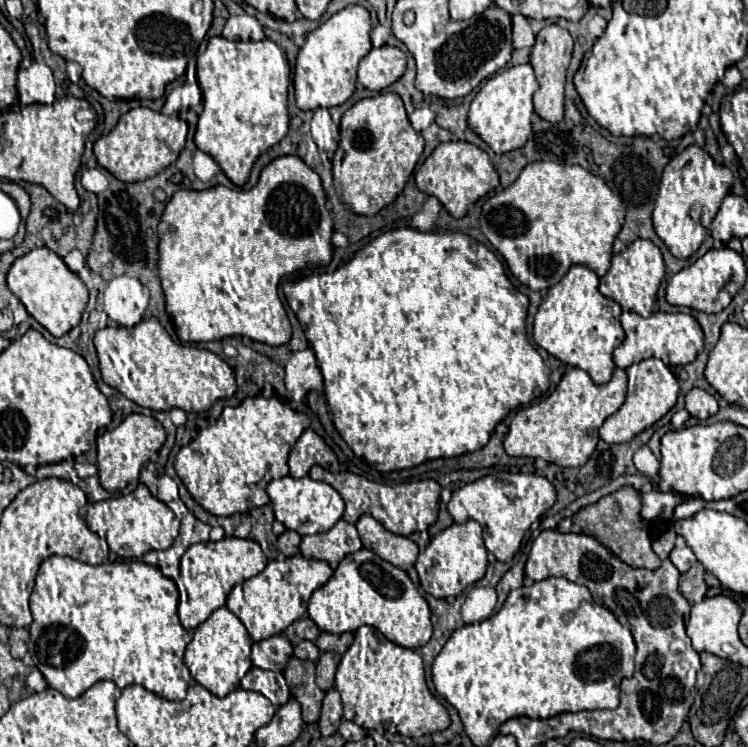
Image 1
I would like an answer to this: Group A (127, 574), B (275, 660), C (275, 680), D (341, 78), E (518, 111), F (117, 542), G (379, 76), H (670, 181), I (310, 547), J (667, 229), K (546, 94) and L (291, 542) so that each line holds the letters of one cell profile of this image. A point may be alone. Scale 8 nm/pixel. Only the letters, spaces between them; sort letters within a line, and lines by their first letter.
A
B
C
D
E
F
G
H J
I
K
L

